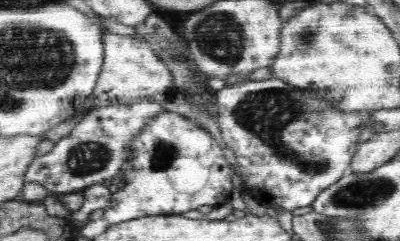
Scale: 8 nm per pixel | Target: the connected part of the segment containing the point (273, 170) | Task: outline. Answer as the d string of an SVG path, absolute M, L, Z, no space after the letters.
M280 79L236 83L214 92L214 99L218 113L216 121L220 124L220 141L234 151L244 191L263 205L278 205L289 211L296 207L311 206L322 191L340 182L361 144L362 133L375 132L379 127L373 123L371 113L337 111L326 98L318 98L313 91L290 87Z

